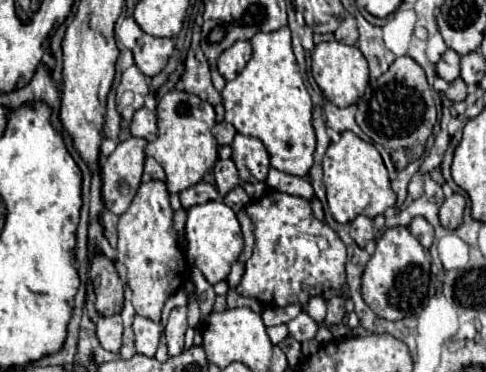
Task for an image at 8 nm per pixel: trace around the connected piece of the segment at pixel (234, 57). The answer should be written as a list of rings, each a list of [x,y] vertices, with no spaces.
[[[237,41],[233,47],[229,47],[225,53],[221,53],[221,57],[217,61],[217,69],[227,81],[231,81],[233,77],[237,77],[241,73],[241,69],[247,65],[251,55],[253,55],[251,43]]]

